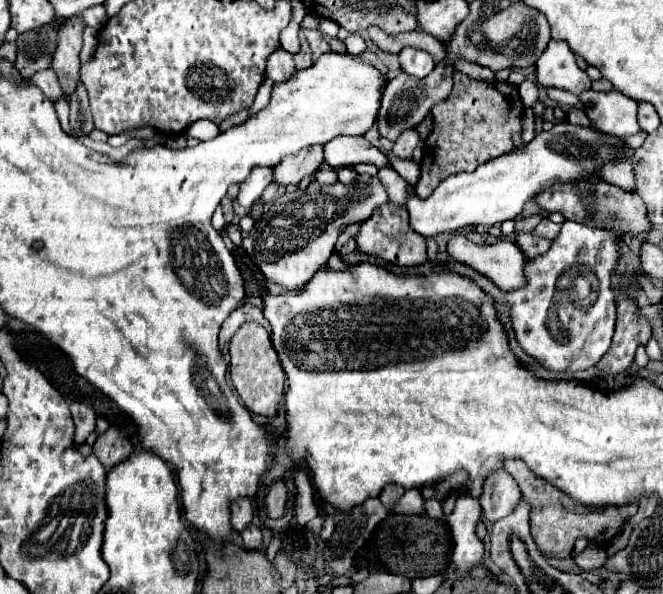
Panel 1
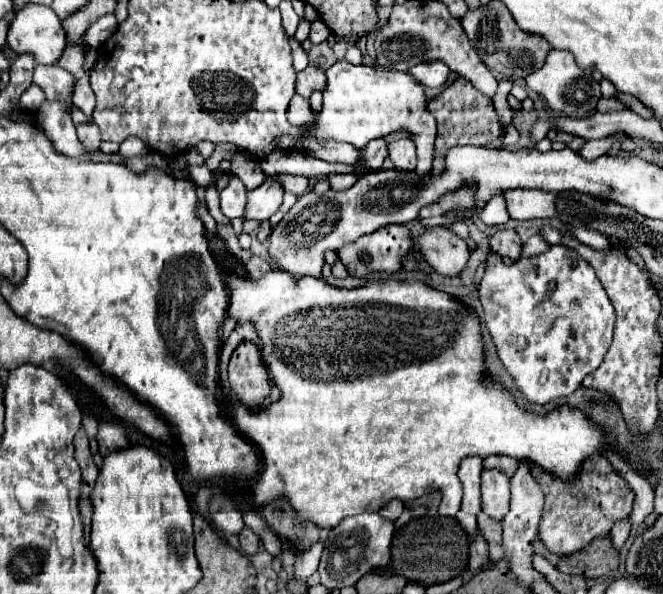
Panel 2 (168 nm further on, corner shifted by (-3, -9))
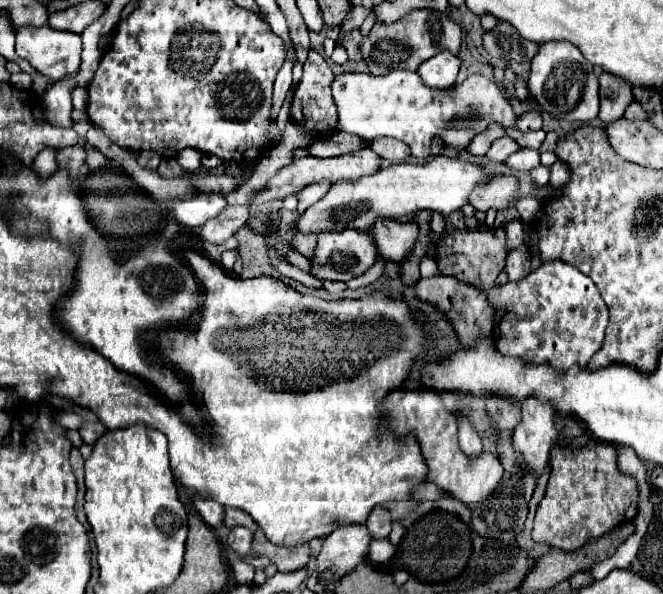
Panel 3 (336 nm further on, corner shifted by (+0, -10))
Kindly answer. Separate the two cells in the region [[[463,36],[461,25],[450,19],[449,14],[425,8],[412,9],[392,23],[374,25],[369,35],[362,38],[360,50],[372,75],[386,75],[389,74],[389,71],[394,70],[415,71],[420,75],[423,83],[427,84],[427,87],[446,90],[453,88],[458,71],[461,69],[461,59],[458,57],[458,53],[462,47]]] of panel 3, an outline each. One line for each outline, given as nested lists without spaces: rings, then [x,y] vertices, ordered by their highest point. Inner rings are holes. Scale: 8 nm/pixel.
[[[425,8],[412,9],[392,23],[374,25],[369,35],[362,38],[360,50],[372,75],[386,75],[394,70],[417,72],[420,64],[443,51],[458,56],[463,36],[461,25],[450,19],[449,14]]]
[[[448,51],[434,55],[420,64],[418,75],[424,84],[431,89],[446,90],[453,88],[458,71],[461,69],[461,59]]]

